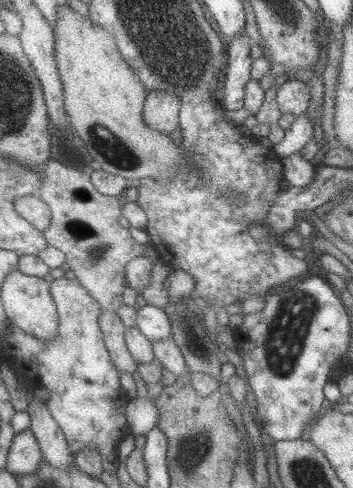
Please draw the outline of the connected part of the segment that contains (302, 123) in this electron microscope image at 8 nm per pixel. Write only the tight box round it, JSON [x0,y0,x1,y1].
[272,114,318,158]

